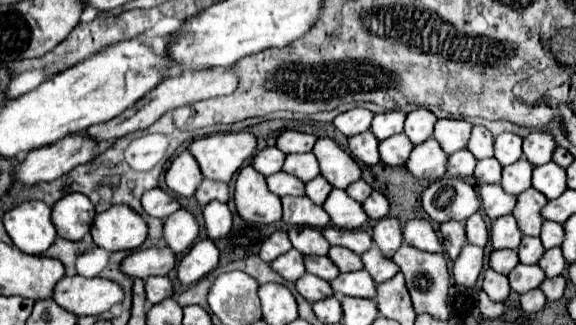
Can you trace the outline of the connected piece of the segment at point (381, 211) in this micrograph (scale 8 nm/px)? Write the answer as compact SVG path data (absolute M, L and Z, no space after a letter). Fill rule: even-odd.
M372 192L362 206L364 206L368 218L372 218L372 220L386 218L388 216L388 210L390 210L390 204L388 204L386 196L380 194L380 192Z

